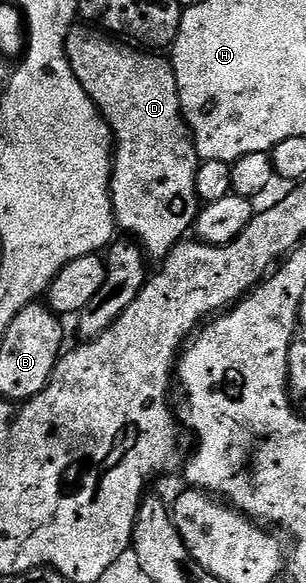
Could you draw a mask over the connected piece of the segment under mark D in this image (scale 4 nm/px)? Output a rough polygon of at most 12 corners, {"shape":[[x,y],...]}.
{"shape":[[91,26],[67,57],[111,128],[115,222],[156,260],[195,226],[175,68]]}

